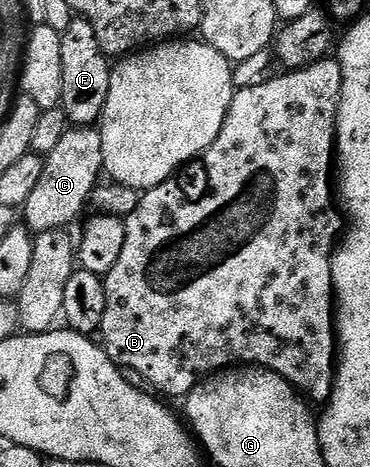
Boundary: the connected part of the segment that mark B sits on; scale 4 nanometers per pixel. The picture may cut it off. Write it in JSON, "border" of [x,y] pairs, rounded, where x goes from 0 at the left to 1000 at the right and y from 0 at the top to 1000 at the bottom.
{"border":[[[878,124],[824,146],[778,150],[765,158],[770,163],[738,161],[686,184],[638,188],[630,195],[622,236],[600,261],[600,278],[589,278],[589,296],[578,296],[573,310],[538,338],[511,343],[473,377],[397,405],[381,418],[373,450],[354,454],[335,471],[341,518],[330,527],[330,546],[308,567],[308,578],[297,578],[292,589],[278,593],[286,672],[276,672],[276,698],[265,719],[281,752],[314,777],[316,788],[343,792],[359,807],[381,805],[392,824],[414,822],[400,827],[424,842],[446,839],[432,842],[446,850],[495,852],[519,839],[543,814],[578,797],[630,784],[724,788],[773,807],[814,848],[846,867],[857,865],[854,869],[884,865],[897,848],[914,777],[897,550],[903,525],[924,497],[924,454],[903,426],[903,336],[908,246],[924,201],[924,141],[916,126]]]}

